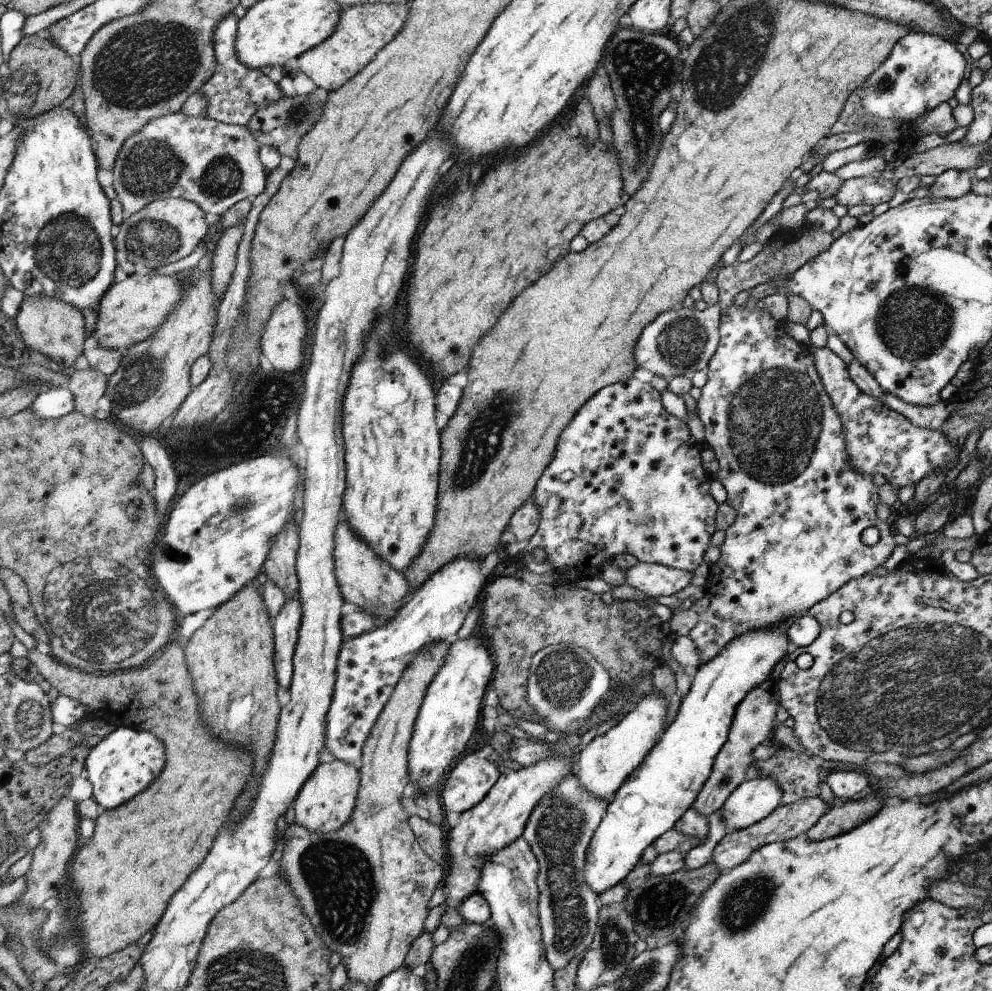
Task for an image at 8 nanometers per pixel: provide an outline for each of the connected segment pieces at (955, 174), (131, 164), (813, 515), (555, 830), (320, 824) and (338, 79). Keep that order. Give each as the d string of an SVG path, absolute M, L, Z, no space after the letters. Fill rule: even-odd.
M947 170L935 177L928 190L930 198L947 198L952 200L962 198L971 191L970 175L973 171L960 172L960 170Z
M182 111L152 120L142 132L136 132L126 143L112 167L113 188L123 213L132 216L155 200L185 198L203 208L209 218L226 214L244 199L264 192L269 174L259 157L259 141L247 126L224 124L202 116L186 116Z
M734 303L730 304L726 314L721 314L719 336L718 348L708 362L708 379L701 388L701 396L697 402L697 414L705 428L705 444L712 446L719 462L717 480L726 489L727 503L736 510L736 520L732 526L726 529L726 540L719 548L721 556L709 568L708 579L703 586L704 596L710 598L710 604L708 604L706 612L699 616L698 624L688 634L690 640L696 644L696 650L698 650L700 660L702 660L701 664L706 664L714 656L718 656L726 644L730 644L736 636L742 636L744 632L776 626L776 624L784 622L786 618L796 618L805 614L816 602L828 598L847 582L874 572L878 566L886 562L897 545L893 526L880 520L876 514L876 506L879 503L879 488L873 482L874 475L855 472L848 464L850 458L848 458L846 444L844 444L844 424L842 424L840 414L836 412L830 396L822 386L822 380L820 380L816 366L814 366L814 355L809 345L797 342L788 334L786 320L774 320L768 309L760 310L750 303L742 310ZM870 526L878 528L880 533L879 541L874 545L866 545L861 540L862 532Z
M570 774L536 804L522 834L539 864L538 918L546 958L554 971L565 968L574 958L582 958L596 934L600 905L596 894L584 884L584 864L592 836L610 801L592 796L580 786L578 776Z
M345 762L320 763L311 778L304 783L298 798L292 808L294 822L304 825L310 832L316 834L333 833L340 830L351 819L358 788L358 770Z
M364 3L350 8L342 7L335 34L297 58L300 70L318 88L329 92L338 91L348 80L362 72L386 44L396 38L396 34L404 28L404 22L408 20L408 12L409 3Z

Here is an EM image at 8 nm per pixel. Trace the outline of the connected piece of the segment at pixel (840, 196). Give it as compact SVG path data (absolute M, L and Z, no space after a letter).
M860 177L845 180L836 194L836 202L843 204L849 209L856 204L865 204L873 208L878 204L889 202L898 192L895 181L882 178Z

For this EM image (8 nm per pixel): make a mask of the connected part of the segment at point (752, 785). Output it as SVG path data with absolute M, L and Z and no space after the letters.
M766 777L739 784L722 805L722 818L728 832L744 830L764 820L781 805L780 786Z

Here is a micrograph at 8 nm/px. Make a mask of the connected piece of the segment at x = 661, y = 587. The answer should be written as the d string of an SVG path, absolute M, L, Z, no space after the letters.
M640 561L626 570L626 584L644 592L649 598L672 596L689 586L692 578L693 571Z

